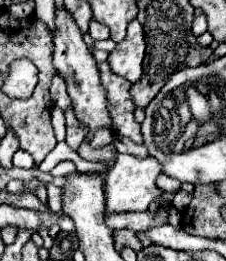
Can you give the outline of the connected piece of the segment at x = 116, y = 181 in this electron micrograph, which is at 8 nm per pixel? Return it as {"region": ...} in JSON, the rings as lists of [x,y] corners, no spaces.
{"region":[[[123,153],[117,157],[115,167],[107,173],[107,187],[105,187],[105,205],[109,211],[147,211],[147,207],[157,201],[159,207],[165,207],[165,211],[169,211],[169,225],[181,225],[181,213],[177,211],[177,207],[171,203],[169,197],[165,197],[167,193],[157,187],[157,175],[161,175],[161,163],[157,163],[157,159],[153,159],[151,155],[147,157],[135,157],[129,153]]]}

